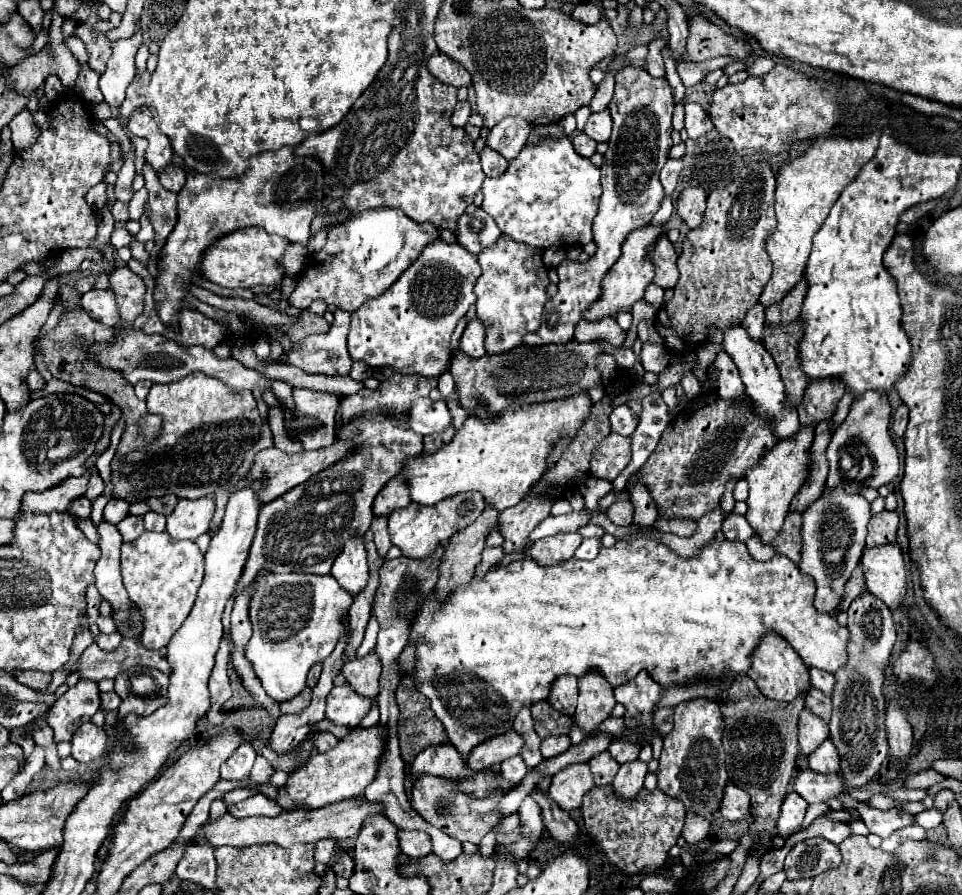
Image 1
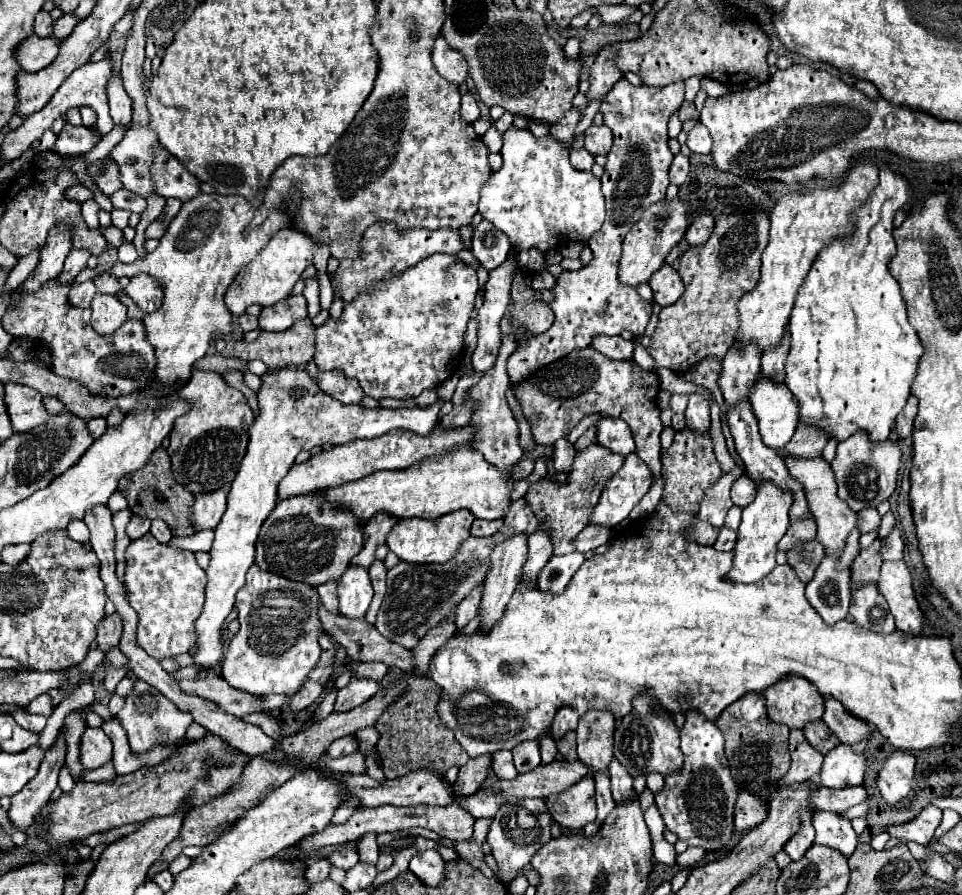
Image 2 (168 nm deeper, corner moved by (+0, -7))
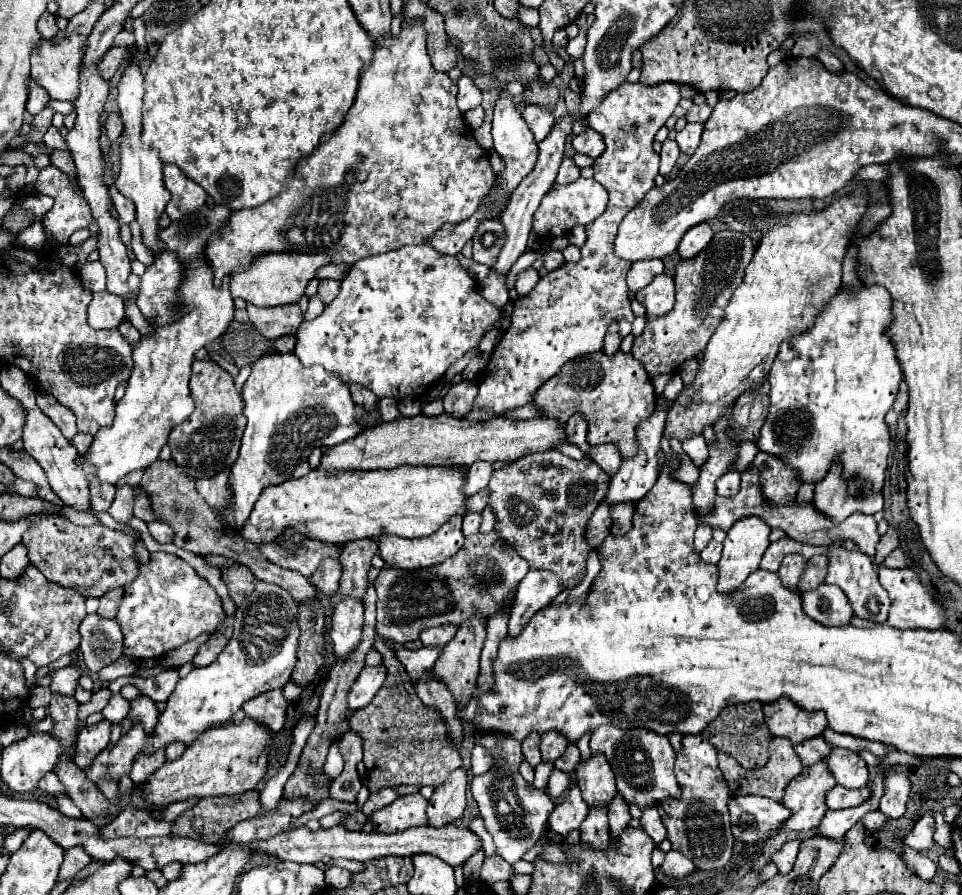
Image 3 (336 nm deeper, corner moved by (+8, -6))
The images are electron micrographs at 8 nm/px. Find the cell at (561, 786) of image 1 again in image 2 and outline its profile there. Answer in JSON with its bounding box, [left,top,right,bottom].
[545,777,595,829]

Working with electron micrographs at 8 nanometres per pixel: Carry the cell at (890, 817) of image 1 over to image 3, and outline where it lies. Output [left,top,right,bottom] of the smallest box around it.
[903,814,935,852]

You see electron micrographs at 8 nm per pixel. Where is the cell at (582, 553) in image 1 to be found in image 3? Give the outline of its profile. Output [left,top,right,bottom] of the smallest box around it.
[507,570,561,636]

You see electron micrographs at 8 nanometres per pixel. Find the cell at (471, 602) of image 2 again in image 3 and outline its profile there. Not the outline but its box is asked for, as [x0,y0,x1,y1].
[421,626,457,648]

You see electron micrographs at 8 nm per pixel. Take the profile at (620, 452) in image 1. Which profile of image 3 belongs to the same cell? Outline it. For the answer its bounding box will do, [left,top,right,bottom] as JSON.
[487,450,609,590]

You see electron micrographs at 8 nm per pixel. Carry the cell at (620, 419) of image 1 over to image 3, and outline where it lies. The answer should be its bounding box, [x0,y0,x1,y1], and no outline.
[587,444,621,476]

